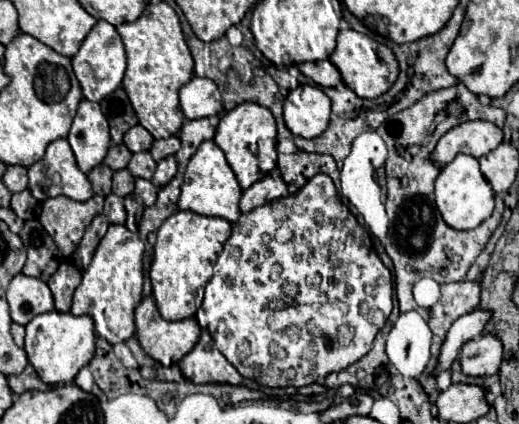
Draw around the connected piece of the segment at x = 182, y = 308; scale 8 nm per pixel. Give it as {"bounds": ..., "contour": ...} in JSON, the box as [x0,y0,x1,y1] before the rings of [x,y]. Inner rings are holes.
{"bounds":[151,210,231,320],"contour":[[[185,210],[175,212],[161,224],[157,232],[157,242],[153,246],[151,286],[159,314],[165,320],[185,320],[195,316],[203,300],[205,284],[213,276],[211,260],[217,260],[229,234],[231,234],[231,224],[227,220],[201,216]]]}

